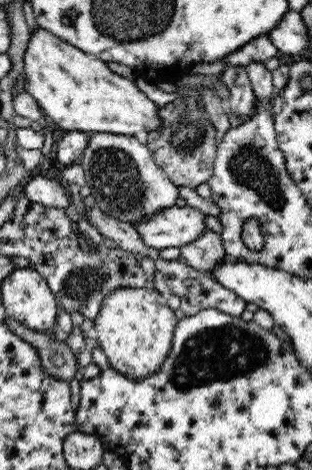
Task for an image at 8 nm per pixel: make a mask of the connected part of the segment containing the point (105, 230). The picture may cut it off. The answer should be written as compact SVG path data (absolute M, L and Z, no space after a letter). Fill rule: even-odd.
M93 207L92 209L84 209L90 223L96 230L104 237L114 240L118 244L118 248L125 251L132 252L132 254L140 254L156 261L160 259L160 250L153 249L148 245L145 245L142 235L132 226L131 223L126 223L108 216L98 209Z

